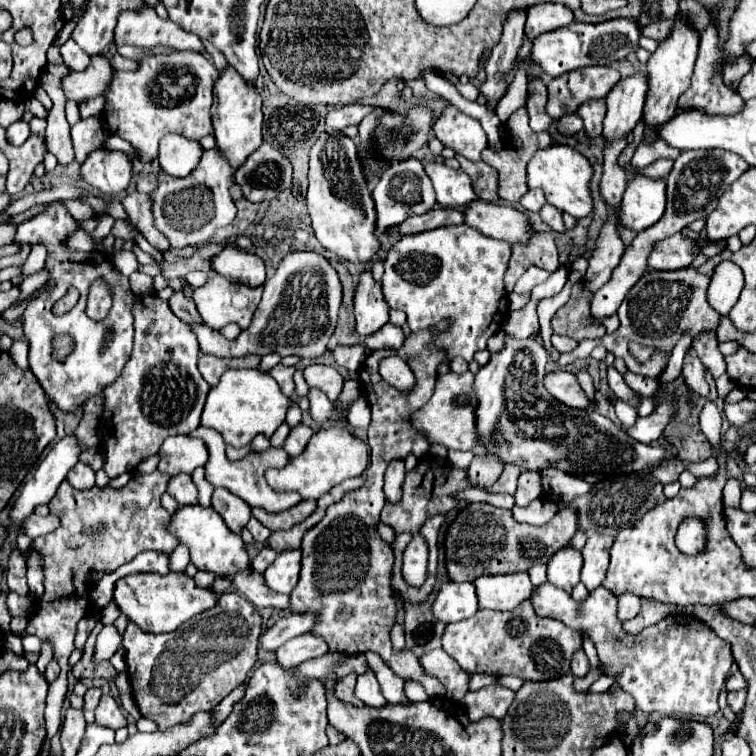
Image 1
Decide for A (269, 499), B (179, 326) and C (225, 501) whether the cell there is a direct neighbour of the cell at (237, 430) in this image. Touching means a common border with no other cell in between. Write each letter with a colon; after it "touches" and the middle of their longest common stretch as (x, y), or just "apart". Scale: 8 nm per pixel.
A: touches (216, 431)
B: touches (203, 405)
C: apart

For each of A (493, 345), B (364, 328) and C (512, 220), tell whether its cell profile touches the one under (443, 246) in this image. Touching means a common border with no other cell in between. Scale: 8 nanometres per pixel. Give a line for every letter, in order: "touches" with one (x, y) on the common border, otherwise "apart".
A: touches (490, 337)
B: touches (384, 296)
C: touches (485, 235)

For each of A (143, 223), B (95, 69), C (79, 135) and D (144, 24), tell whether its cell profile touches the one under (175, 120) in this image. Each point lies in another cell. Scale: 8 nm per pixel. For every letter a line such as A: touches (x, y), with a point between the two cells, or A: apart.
A: apart
B: touches (109, 82)
C: touches (107, 124)
D: touches (195, 52)

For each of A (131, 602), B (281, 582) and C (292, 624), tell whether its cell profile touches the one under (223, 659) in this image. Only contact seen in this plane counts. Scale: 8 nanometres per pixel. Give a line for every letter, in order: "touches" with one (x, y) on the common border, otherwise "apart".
A: touches (176, 628)
B: apart
C: touches (259, 637)

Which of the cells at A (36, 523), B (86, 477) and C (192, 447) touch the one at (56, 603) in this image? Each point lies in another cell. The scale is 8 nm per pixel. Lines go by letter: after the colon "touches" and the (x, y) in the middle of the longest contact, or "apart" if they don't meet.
A: touches (46, 533)
B: touches (79, 489)
C: touches (163, 473)

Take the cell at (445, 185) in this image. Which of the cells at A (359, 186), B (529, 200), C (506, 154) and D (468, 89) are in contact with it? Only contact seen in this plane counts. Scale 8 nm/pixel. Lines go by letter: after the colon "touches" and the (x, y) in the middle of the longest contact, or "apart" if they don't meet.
A: apart
B: apart
C: apart
D: apart

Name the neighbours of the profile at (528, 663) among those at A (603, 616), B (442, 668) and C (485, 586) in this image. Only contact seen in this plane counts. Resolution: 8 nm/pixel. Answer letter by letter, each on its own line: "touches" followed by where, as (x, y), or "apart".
A: touches (553, 618)
B: touches (456, 661)
C: touches (506, 610)

